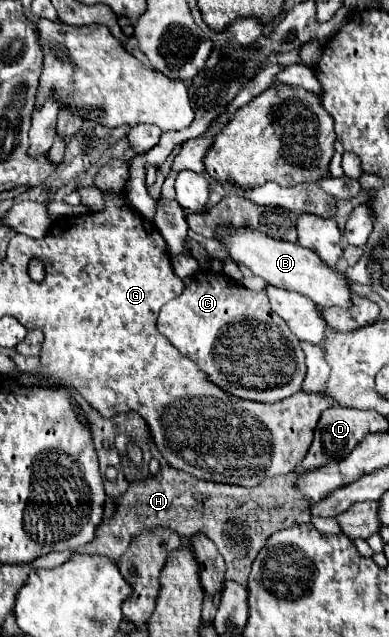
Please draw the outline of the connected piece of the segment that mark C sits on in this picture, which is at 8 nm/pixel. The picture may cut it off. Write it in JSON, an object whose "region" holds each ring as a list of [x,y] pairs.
{"region":[[[199,273],[187,283],[185,291],[177,299],[161,307],[157,327],[183,355],[197,363],[197,367],[207,375],[211,383],[215,383],[229,395],[273,405],[275,401],[281,401],[301,391],[307,369],[303,349],[299,347],[297,337],[289,333],[285,321],[281,321],[281,317],[277,317],[269,309],[269,301],[265,301],[265,291],[251,293],[227,279],[225,275]]]}

